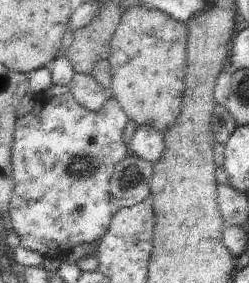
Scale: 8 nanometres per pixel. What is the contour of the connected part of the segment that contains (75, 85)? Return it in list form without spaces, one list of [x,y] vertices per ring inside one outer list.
[[[76,73],[69,86],[75,101],[94,112],[99,111],[112,95],[110,88],[105,89],[87,74]]]

